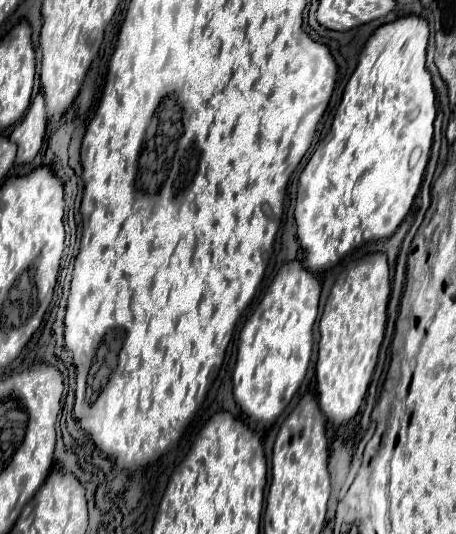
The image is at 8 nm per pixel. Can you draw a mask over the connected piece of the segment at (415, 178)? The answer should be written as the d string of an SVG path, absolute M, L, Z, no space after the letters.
M403 16L379 26L363 46L359 64L345 86L345 94L335 112L328 135L311 156L299 176L295 222L297 238L305 250L304 266L314 274L333 268L345 254L361 242L389 238L407 216L421 186L433 140L435 90L431 74L425 68L425 50L429 40L427 20Z

